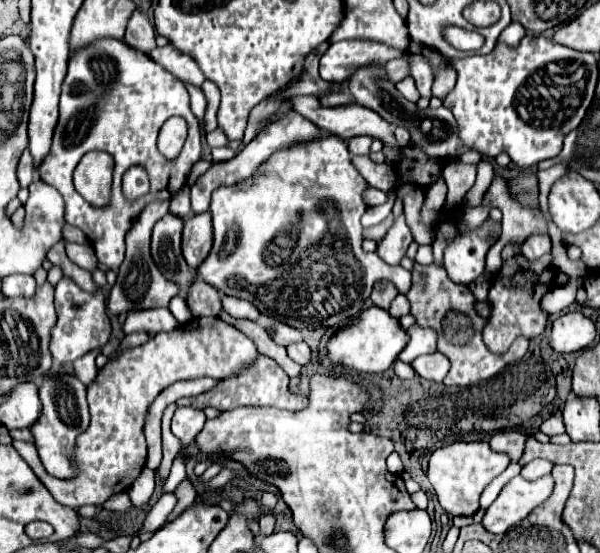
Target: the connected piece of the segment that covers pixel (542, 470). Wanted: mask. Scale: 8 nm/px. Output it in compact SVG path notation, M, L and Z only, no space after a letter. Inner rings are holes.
M535 459L531 463L527 463L523 469L521 469L521 475L527 475L529 479L537 479L539 475L545 475L545 473L551 473L553 469L553 463L547 461L547 459Z

